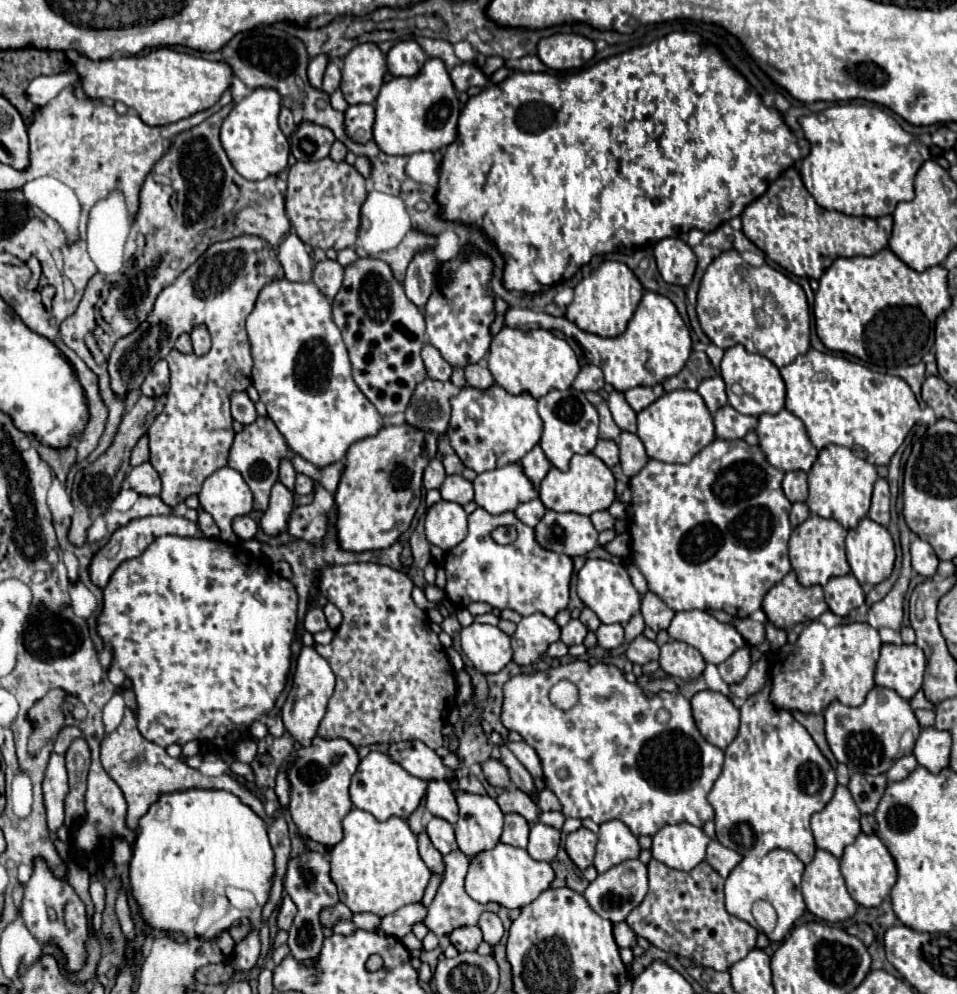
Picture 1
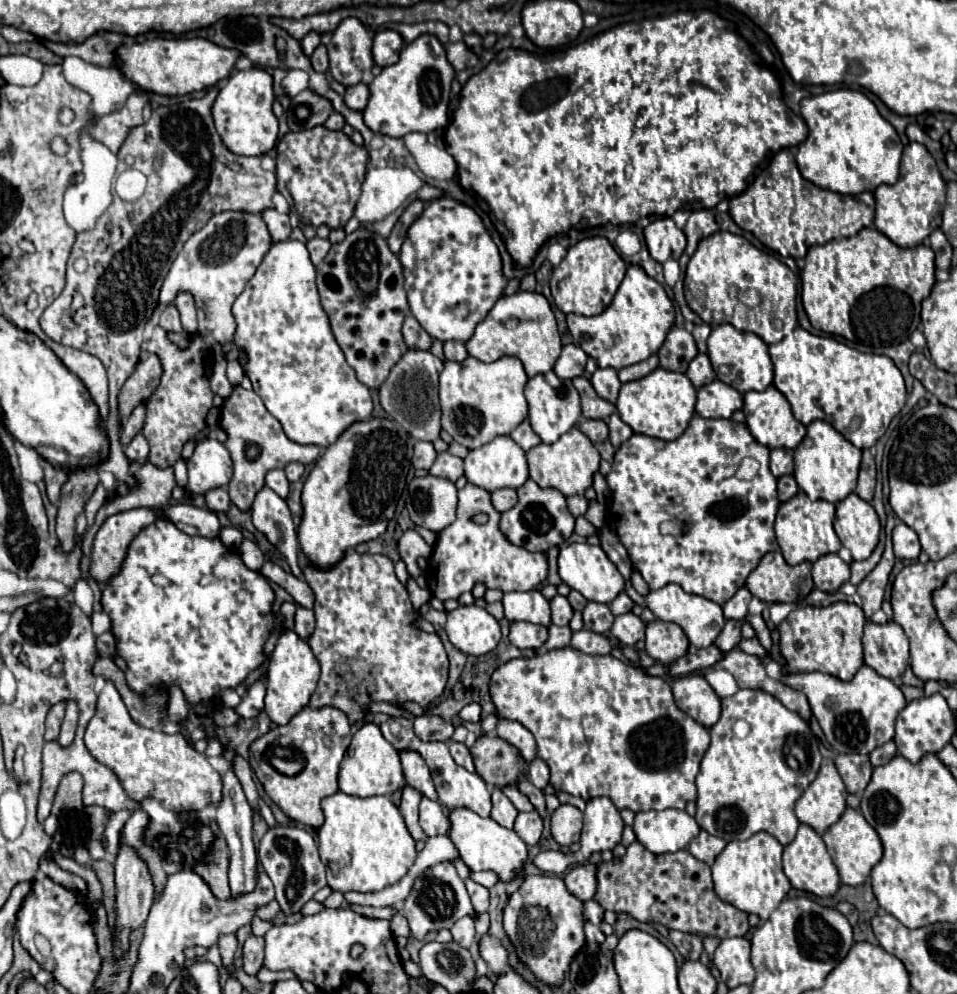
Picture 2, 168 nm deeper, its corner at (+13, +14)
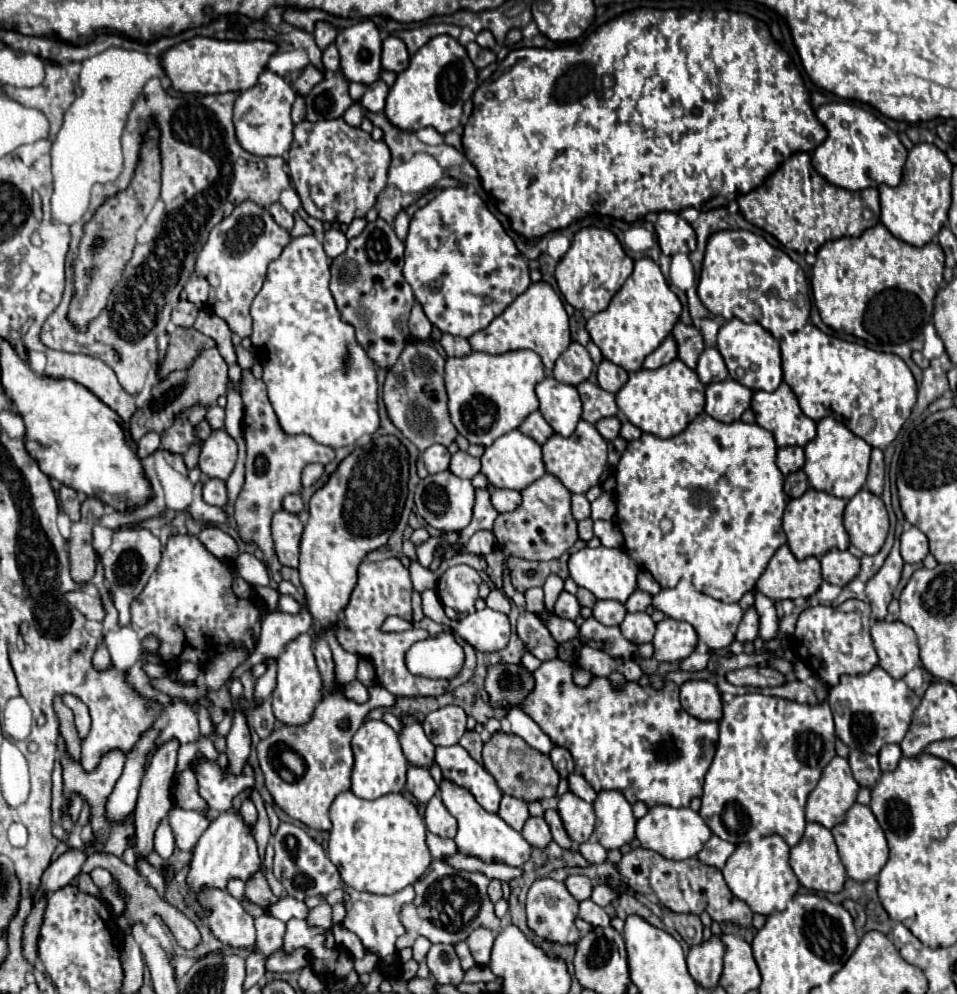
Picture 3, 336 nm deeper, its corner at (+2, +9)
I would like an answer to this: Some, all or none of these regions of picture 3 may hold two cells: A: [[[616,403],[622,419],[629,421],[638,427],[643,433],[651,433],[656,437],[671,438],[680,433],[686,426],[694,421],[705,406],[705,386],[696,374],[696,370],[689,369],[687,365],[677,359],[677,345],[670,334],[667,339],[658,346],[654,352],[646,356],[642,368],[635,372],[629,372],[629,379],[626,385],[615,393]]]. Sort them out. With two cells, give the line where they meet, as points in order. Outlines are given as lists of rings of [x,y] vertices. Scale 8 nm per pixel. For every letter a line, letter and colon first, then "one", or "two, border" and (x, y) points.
A: two, border (676, 359), (674, 358), (657, 368), (642, 368)

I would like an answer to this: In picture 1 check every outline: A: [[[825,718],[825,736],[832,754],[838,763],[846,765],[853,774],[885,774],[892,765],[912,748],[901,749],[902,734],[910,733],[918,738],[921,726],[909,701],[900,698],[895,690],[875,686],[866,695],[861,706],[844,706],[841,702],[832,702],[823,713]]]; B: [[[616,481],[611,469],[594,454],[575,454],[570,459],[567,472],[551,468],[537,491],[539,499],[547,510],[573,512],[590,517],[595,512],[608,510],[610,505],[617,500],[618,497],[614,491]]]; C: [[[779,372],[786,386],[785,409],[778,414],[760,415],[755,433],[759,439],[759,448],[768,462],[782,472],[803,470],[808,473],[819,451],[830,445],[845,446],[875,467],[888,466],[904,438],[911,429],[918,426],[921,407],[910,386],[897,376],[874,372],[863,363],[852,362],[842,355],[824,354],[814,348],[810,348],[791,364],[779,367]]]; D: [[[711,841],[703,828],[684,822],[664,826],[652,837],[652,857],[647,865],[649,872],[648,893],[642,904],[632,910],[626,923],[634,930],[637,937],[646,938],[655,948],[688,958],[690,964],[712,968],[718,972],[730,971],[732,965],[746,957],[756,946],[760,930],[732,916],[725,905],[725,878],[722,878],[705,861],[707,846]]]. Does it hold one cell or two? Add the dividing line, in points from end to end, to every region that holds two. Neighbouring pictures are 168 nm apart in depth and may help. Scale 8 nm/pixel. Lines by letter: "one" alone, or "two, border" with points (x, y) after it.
A: one
B: one
C: two, border (785, 409), (791, 411), (803, 423), (809, 441), (819, 450)
D: two, border (653, 858), (673, 869), (683, 870), (689, 870), (700, 861), (704, 861)

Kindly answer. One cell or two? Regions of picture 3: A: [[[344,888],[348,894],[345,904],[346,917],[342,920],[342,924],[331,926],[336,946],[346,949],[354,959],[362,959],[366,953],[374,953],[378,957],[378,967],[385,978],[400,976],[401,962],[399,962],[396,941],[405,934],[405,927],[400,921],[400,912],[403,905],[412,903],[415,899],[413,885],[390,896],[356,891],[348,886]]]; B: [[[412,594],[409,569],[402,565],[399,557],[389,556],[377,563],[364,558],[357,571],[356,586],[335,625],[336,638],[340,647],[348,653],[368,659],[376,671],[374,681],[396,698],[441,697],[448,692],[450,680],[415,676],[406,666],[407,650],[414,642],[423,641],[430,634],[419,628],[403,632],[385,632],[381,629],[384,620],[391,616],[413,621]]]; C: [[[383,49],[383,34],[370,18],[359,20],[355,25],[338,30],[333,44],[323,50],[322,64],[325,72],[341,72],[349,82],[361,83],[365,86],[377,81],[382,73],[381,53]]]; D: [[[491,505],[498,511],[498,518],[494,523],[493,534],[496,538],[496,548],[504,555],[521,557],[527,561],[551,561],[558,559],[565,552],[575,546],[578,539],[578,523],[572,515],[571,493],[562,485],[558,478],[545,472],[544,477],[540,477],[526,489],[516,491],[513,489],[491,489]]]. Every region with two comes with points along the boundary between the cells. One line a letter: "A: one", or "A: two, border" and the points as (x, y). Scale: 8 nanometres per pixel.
A: two, border (341, 925), (359, 938), (366, 952)
B: one
C: two, border (333, 44), (338, 51), (340, 70)
D: two, border (521, 492), (521, 503), (519, 505), (513, 510), (498, 514)

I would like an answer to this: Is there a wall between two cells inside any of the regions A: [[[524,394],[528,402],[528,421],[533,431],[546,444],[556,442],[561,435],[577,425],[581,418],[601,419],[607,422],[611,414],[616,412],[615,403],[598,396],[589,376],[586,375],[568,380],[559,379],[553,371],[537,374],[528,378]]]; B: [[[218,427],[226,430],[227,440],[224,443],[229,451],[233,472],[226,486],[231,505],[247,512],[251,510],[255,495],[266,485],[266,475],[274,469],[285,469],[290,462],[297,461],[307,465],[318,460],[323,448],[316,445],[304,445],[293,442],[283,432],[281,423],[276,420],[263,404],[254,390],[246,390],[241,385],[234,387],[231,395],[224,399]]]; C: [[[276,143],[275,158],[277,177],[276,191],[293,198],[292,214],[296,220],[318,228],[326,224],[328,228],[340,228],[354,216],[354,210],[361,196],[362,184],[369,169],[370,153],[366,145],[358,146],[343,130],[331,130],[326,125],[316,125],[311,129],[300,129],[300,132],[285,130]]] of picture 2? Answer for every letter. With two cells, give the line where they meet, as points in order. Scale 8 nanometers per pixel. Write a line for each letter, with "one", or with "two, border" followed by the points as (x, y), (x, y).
A: two, border (572, 380), (572, 385), (579, 397), (581, 417)
B: one
C: one

